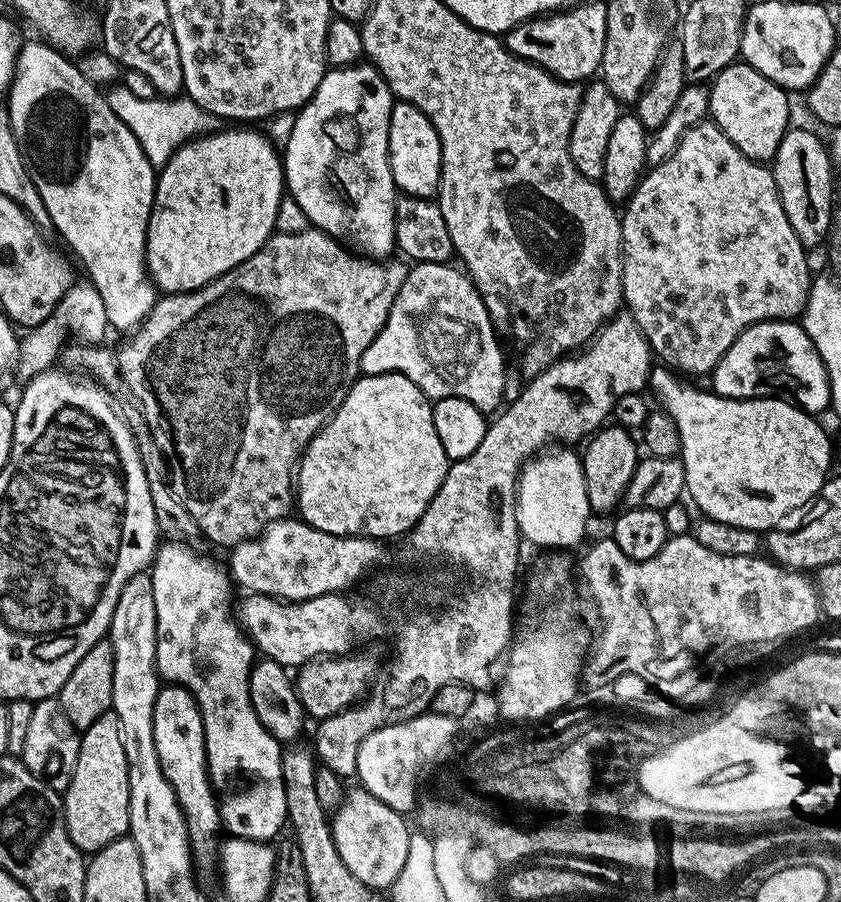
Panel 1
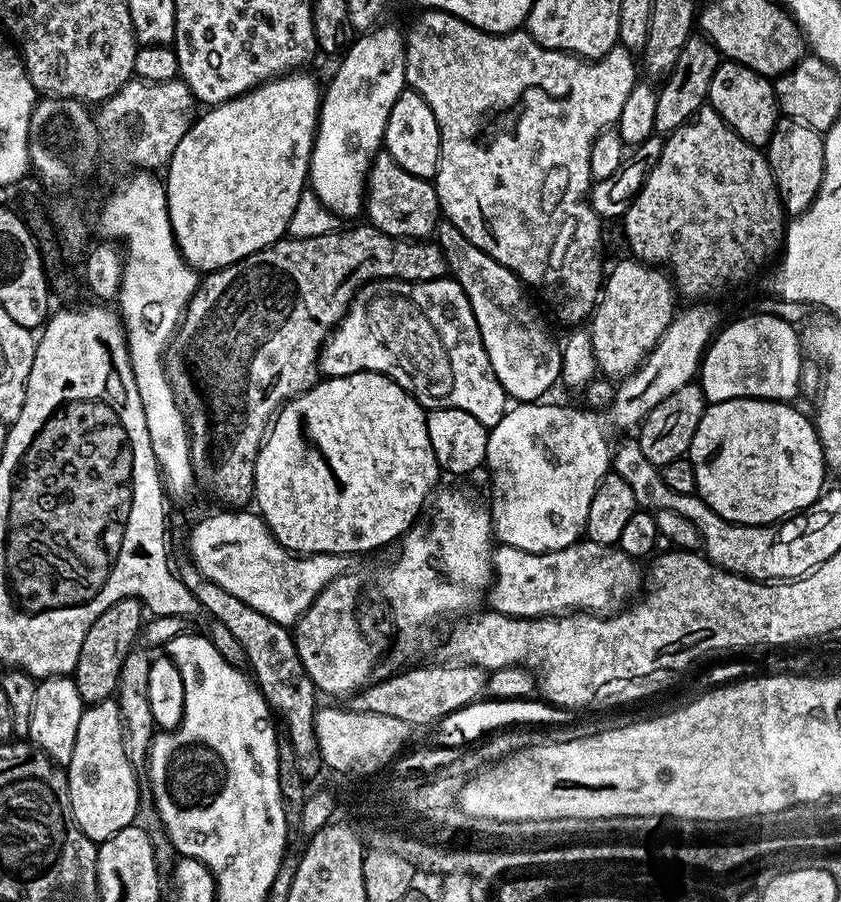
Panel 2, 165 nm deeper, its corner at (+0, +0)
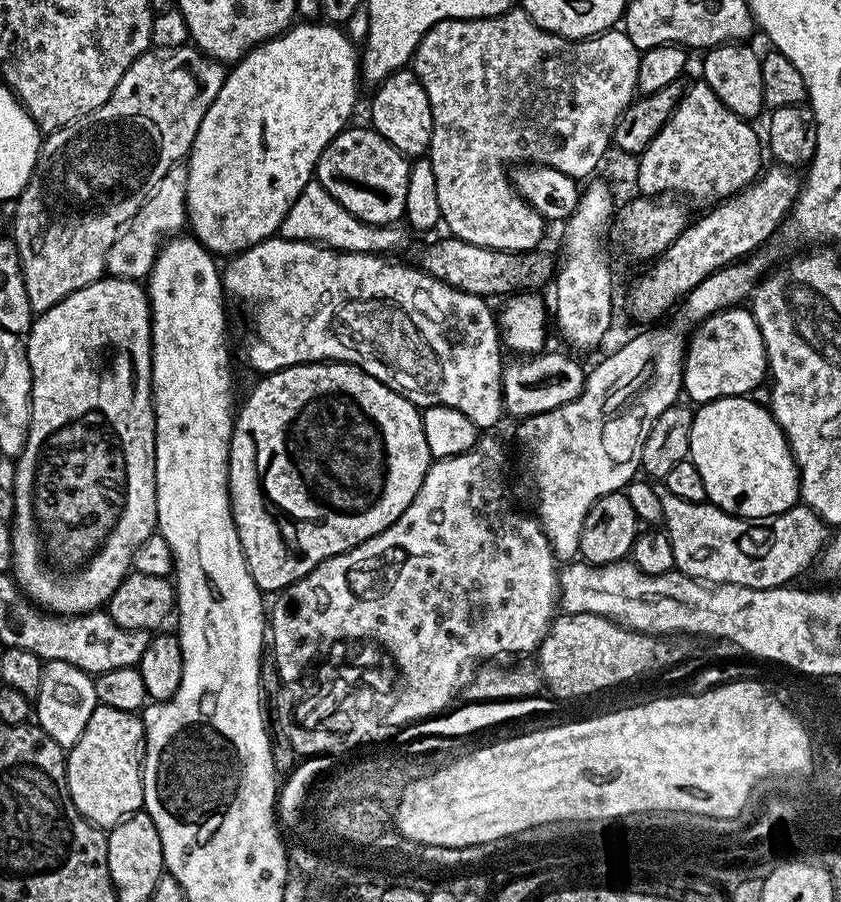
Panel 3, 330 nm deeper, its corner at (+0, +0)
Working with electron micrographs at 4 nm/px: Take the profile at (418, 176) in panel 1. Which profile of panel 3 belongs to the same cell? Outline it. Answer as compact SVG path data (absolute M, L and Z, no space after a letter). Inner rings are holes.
M397 70L379 81L376 97L372 100L371 127L382 134L409 158L420 158L432 143L432 111L426 90L412 70Z

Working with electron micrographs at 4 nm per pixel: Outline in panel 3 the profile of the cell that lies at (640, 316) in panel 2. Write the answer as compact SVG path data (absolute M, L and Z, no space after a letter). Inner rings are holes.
M771 166L765 167L760 175L748 184L741 192L736 192L727 200L721 200L712 208L700 221L689 223L678 238L655 260L651 261L648 273L641 280L636 280L632 284L632 289L628 292L628 300L632 303L632 316L636 320L656 320L659 316L664 316L672 307L677 307L678 302L692 291L694 286L698 286L710 274L714 274L720 268L728 264L737 263L745 258L751 257L755 248L760 248L775 232L781 231L782 225L787 221L792 208L796 205L796 200L800 196L802 187L801 177L796 177L791 167Z

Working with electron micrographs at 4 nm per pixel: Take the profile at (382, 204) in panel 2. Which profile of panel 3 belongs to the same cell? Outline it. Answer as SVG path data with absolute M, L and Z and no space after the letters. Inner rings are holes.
M349 126L322 150L316 163L315 183L321 184L350 214L367 224L395 225L404 220L409 157L371 126Z

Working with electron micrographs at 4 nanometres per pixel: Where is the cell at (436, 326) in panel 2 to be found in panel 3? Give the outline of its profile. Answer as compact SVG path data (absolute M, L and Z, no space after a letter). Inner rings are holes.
M282 235L271 236L269 240L258 242L254 246L244 249L243 252L235 253L228 265L222 268L222 283L225 293L232 296L240 304L248 307L252 315L252 333L248 336L248 364L256 374L278 372L282 368L292 368L296 364L315 364L317 362L343 362L354 364L366 374L378 378L390 390L410 401L417 406L431 406L441 404L450 406L454 410L462 410L470 422L474 422L477 429L492 430L499 422L500 416L505 415L504 395L502 394L502 382L500 375L504 373L505 361L500 360L502 353L502 333L498 327L498 316L487 299L483 296L475 296L469 292L455 288L446 282L425 272L419 266L411 268L408 264L399 264L396 260L388 260L387 255L374 252L339 252L336 248L330 248L317 244L311 240L288 240Z

